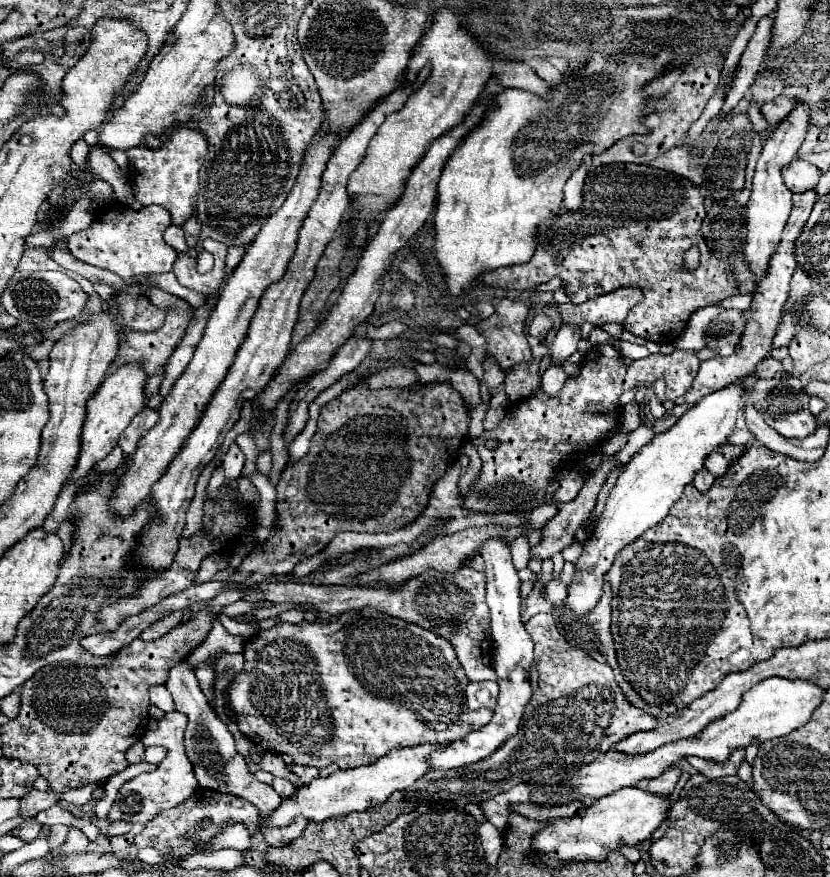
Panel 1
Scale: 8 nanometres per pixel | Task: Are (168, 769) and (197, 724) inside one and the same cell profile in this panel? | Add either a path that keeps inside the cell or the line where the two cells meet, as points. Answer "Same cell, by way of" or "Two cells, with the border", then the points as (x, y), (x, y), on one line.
Two cells, with the border (176, 710), (188, 717), (188, 726), (185, 728), (183, 742), (187, 758), (193, 765), (194, 775), (196, 776), (196, 781), (198, 781), (199, 788)

